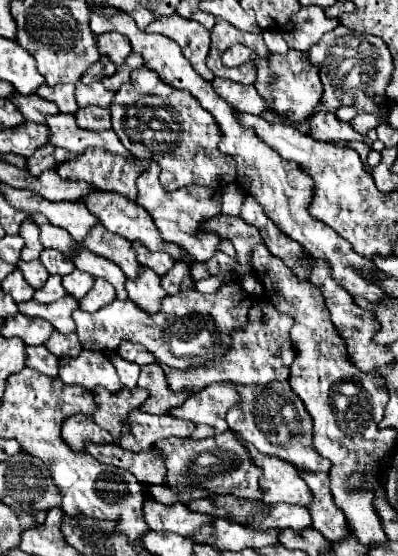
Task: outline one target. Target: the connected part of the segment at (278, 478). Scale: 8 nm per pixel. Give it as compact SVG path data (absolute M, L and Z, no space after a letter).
M241 440L241 444L249 450L249 458L253 458L253 464L261 468L261 492L265 504L297 504L297 506L309 506L311 494L307 484L297 476L295 466L289 466L289 462L281 458L269 458L261 454L255 446L249 446L249 442Z

